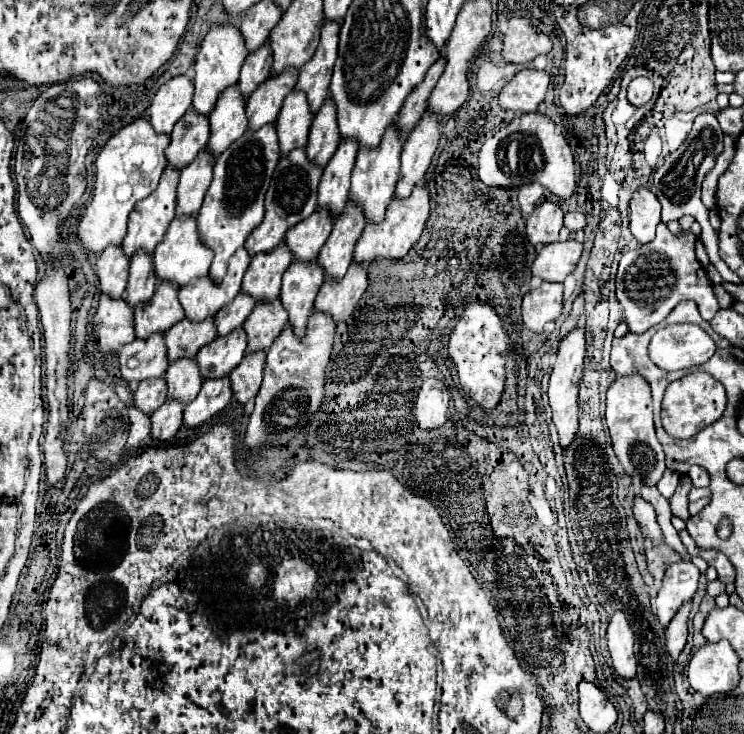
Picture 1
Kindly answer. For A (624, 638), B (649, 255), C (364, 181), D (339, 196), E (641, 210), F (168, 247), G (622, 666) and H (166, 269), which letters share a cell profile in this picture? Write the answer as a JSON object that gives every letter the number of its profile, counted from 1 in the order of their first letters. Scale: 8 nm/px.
{"A":1,"B":2,"C":3,"D":4,"E":5,"F":6,"G":1,"H":6}

